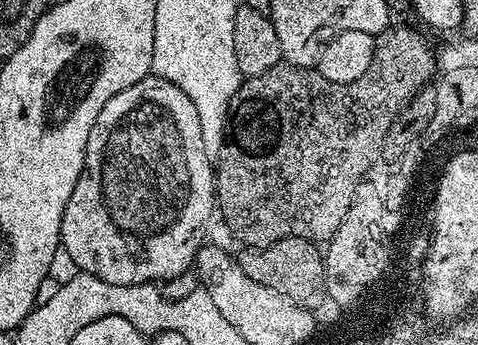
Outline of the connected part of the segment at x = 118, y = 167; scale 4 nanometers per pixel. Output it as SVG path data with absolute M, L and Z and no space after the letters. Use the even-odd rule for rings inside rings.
M148 77L137 81L137 85L129 89L117 92L113 97L109 97L109 101L105 101L105 109L101 109L93 125L93 133L89 135L83 172L73 189L73 197L69 199L69 205L65 207L59 241L62 250L64 252L67 250L68 257L79 266L76 268L82 274L92 275L101 281L109 281L113 285L158 284L159 279L175 279L195 267L199 248L205 243L203 230L211 219L211 211L213 215L216 207L215 167L212 156L208 155L205 149L205 141L201 141L201 117L197 117L197 108L194 107L193 101L189 101L189 97L185 97L185 93L181 93L176 83L158 77Z

